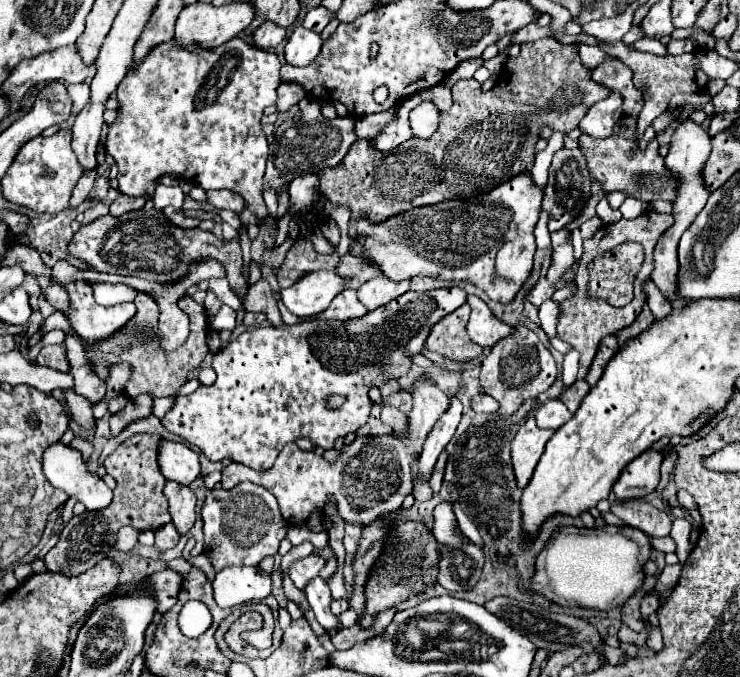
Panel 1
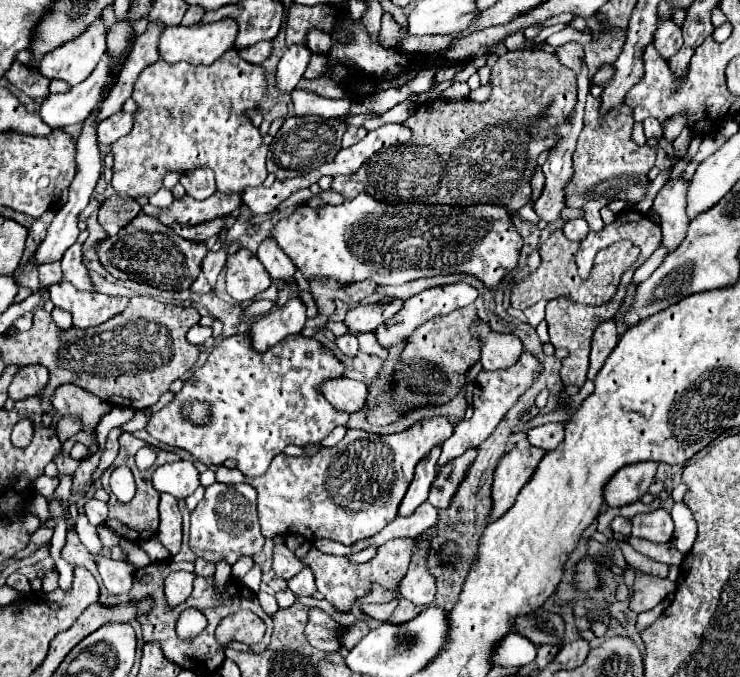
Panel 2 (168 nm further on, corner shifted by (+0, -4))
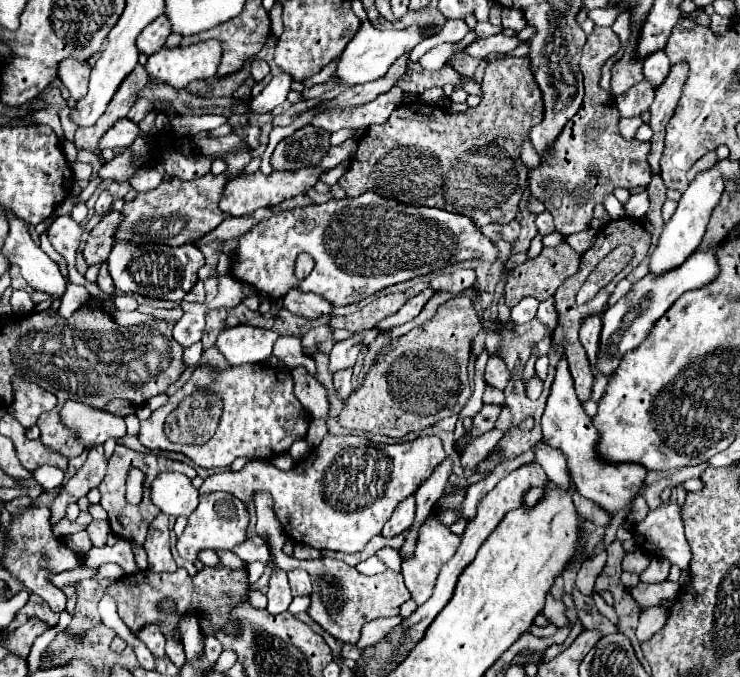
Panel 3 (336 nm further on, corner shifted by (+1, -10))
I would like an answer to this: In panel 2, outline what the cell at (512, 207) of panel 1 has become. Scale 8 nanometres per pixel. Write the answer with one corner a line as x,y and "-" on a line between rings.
361,194
353,200
345,200
339,206
325,206
323,210
313,210
309,206
297,208
289,218
281,220
271,236
293,260
293,264
303,272
305,278
327,276
341,284
373,280
377,284
407,284
417,278
443,276
443,274
469,274
483,282
491,292
495,292
503,278
509,276
519,264
519,254
523,248
523,238
513,226
513,218
507,216
505,208
493,204
477,206
429,206
429,204
383,204

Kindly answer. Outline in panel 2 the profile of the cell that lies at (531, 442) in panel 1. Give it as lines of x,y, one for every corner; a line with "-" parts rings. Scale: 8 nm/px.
527,438
519,440
511,452
501,458
497,470
495,470
492,484
493,514
491,520
497,520
515,504
515,498
519,490
529,482
533,476
539,460
543,454
539,448
535,448

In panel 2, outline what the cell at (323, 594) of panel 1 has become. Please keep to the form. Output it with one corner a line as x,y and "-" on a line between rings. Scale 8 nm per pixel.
305,568
305,570
301,570
297,576
293,576
289,582
289,588
293,590
293,594
297,594
297,596
313,596
315,592
317,592
317,588
315,588
315,578
311,576
311,570
309,568

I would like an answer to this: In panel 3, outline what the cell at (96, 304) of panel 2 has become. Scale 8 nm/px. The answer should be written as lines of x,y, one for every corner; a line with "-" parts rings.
6,210
6,218
10,224
8,236
2,246
2,254
8,262
18,264
24,280
36,288
48,292
52,298
62,298
64,294
64,278
58,266
34,244
28,232
28,224
16,218
10,210

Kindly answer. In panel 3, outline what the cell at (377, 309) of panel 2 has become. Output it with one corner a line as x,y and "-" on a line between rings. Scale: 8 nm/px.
370,328
370,330
364,330
360,334
354,334
352,338
348,340
342,340
342,342
336,342
332,352
330,352
330,364
328,364
328,372
330,374
336,374
340,370
346,370
346,368
352,368
354,362
356,362
356,356
358,352
370,344
378,334
378,328

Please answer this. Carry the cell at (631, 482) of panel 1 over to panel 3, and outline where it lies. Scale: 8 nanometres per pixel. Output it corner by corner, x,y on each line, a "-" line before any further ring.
560,358
556,366
556,378
552,382
540,426
542,426
544,442
548,442
548,446
560,450
566,456
572,482
576,484
578,492
584,498
590,498
592,502
596,502
610,514
616,514
620,508
630,506
632,498
642,488
648,470
638,464
630,464
630,462
620,462
620,464
602,462
598,454
594,456
594,446
598,444
598,430
594,430
592,420
586,416
578,396
574,394
574,384
570,378
570,370
566,366
566,358

